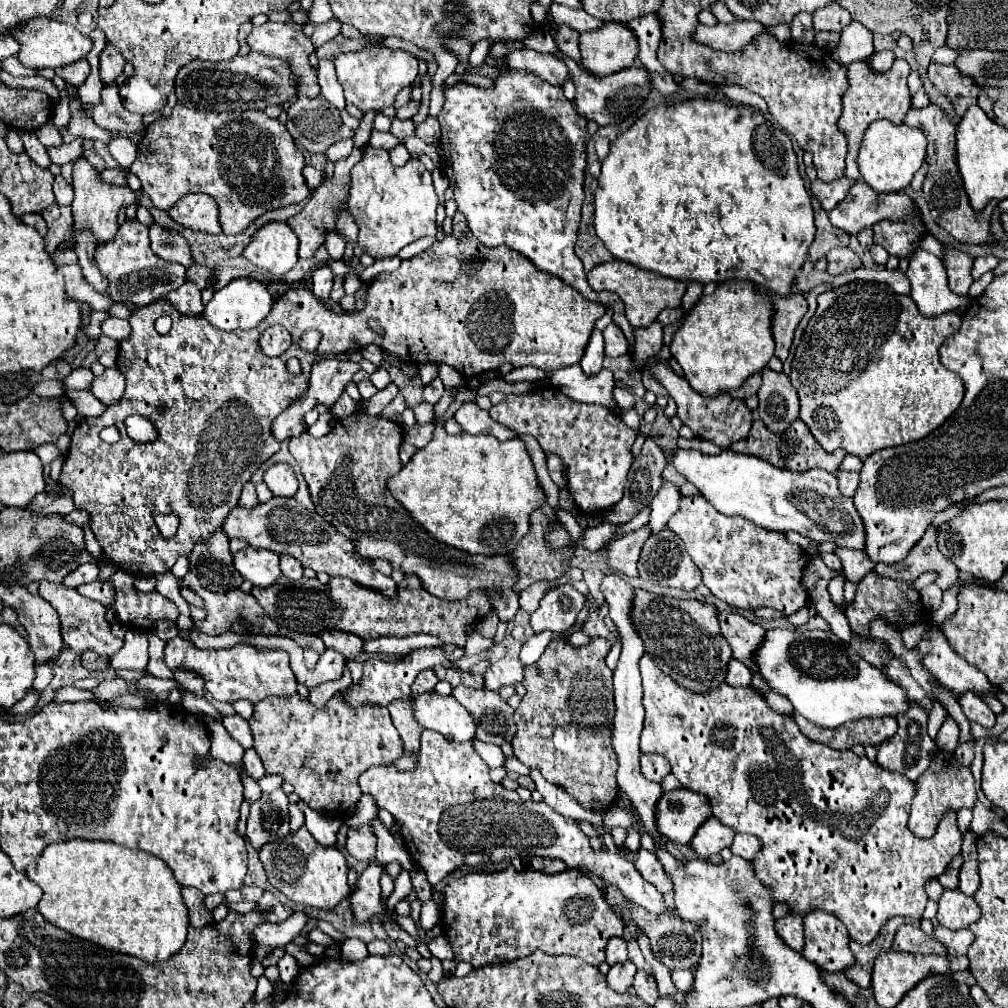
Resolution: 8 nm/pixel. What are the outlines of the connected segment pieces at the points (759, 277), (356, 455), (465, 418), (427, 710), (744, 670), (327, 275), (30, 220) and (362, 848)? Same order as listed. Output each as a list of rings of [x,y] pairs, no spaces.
[[[698,97],[698,99],[686,99],[674,107],[664,107],[664,105],[654,107],[644,117],[640,117],[626,133],[622,133],[616,141],[610,143],[610,155],[602,161],[598,187],[594,189],[594,229],[596,235],[602,239],[602,243],[606,245],[606,249],[616,259],[642,267],[646,271],[654,271],[658,275],[672,279],[698,281],[698,283],[716,283],[722,279],[748,279],[758,283],[758,287],[764,291],[788,295],[796,271],[806,261],[808,247],[814,239],[814,211],[810,197],[804,189],[804,181],[798,173],[798,161],[792,149],[792,141],[780,127],[764,119],[760,113],[756,119],[756,113],[750,109],[746,115],[746,109]]]
[[[356,411],[346,419],[336,419],[328,435],[314,439],[308,431],[302,431],[302,435],[290,439],[288,447],[308,483],[316,513],[334,525],[336,531],[350,537],[362,559],[384,559],[392,569],[416,575],[426,591],[448,601],[460,601],[474,589],[494,589],[498,585],[502,597],[494,597],[494,611],[502,621],[512,621],[518,613],[520,599],[514,593],[512,561],[506,561],[506,555],[486,557],[462,553],[460,549],[434,541],[386,489],[388,477],[402,469],[398,455],[402,439],[404,431],[396,421]]]
[[[474,401],[470,403],[464,403],[454,419],[458,421],[458,425],[462,427],[462,431],[470,433],[470,435],[478,435],[478,433],[488,433],[488,435],[494,435],[496,439],[500,441],[506,441],[506,439],[512,439],[516,437],[516,431],[510,431],[510,429],[504,429],[502,425],[498,425],[496,421],[490,419],[488,411],[482,411]]]
[[[436,691],[418,695],[412,699],[412,709],[424,729],[440,731],[450,741],[472,741],[474,737],[474,719],[452,695],[442,697]]]
[[[730,659],[730,665],[728,665],[728,671],[726,671],[726,683],[732,685],[732,687],[746,687],[752,679],[752,671],[738,659]]]
[[[324,265],[312,273],[312,291],[318,299],[328,299],[332,285],[334,285],[334,275],[328,265]]]
[[[26,213],[26,215],[22,215],[20,219],[22,219],[22,223],[24,223],[24,225],[34,227],[34,229],[36,229],[36,231],[38,231],[42,237],[46,237],[48,229],[46,229],[46,223],[44,223],[42,215],[38,215],[38,213]]]
[[[368,825],[354,827],[354,829],[348,831],[346,851],[354,859],[362,859],[362,861],[372,861],[374,859],[374,853],[376,853],[376,837],[372,835],[372,831],[370,831]]]

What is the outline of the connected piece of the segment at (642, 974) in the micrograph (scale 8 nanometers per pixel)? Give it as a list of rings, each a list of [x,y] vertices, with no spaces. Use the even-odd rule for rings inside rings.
[[[636,971],[634,989],[636,989],[636,995],[644,1003],[648,1003],[648,1005],[656,1003],[656,999],[658,999],[658,983],[656,983],[654,975],[646,975],[646,971]]]

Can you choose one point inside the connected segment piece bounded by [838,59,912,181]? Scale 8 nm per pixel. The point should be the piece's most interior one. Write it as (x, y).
(871, 96)

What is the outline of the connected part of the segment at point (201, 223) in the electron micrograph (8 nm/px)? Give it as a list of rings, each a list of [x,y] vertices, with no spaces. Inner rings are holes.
[[[186,195],[174,203],[170,209],[170,217],[194,231],[220,235],[222,227],[218,225],[218,205],[214,205],[212,197],[206,195]]]

